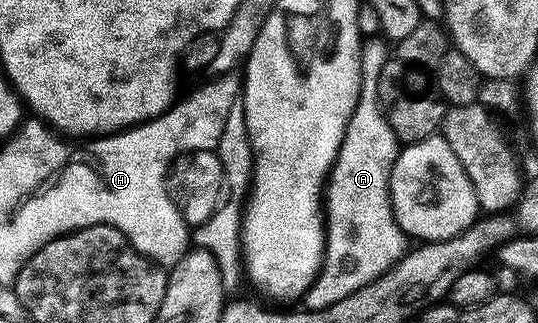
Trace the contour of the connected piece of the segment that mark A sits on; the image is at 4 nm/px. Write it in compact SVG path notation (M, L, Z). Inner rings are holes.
M382 36L367 37L362 43L362 91L324 190L328 242L338 253L338 274L346 281L340 288L342 294L351 294L356 289L355 283L371 282L392 269L408 249L407 235L398 227L390 204L390 173L400 143L378 101L380 68L388 61L386 46L387 39ZM362 261L366 261L366 266ZM353 278L355 283L350 283Z

